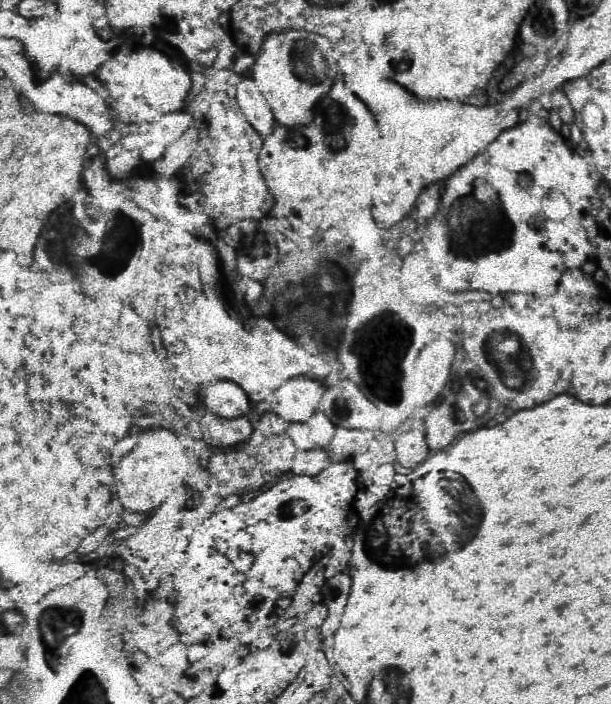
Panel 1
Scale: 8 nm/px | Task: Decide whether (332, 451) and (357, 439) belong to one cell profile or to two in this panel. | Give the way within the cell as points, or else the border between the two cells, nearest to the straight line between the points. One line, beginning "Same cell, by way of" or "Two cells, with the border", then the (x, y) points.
Same cell, by way of (349, 436)

